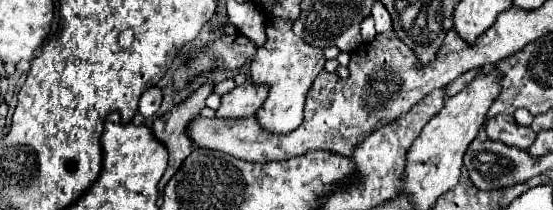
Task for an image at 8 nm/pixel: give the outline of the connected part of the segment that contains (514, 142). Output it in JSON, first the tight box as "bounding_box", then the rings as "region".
{"bounding_box":[486,113,536,149],"region":[[[500,113],[492,119],[486,121],[486,137],[490,141],[500,141],[504,145],[510,145],[510,147],[516,147],[516,149],[528,149],[534,139],[536,139],[536,133],[530,129],[530,127],[522,127],[514,121],[512,115],[506,115],[506,113]]]}

